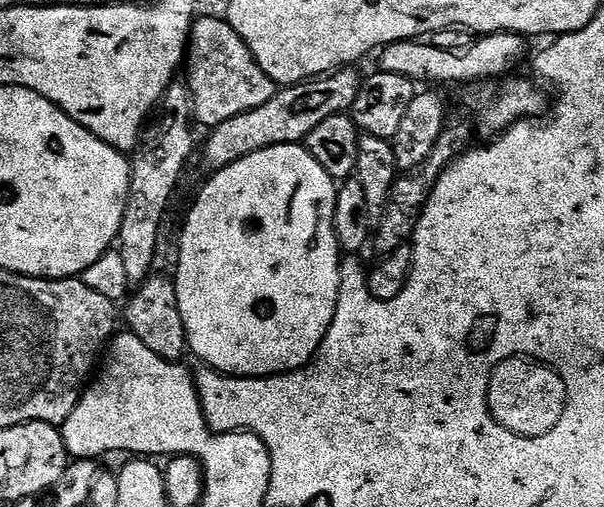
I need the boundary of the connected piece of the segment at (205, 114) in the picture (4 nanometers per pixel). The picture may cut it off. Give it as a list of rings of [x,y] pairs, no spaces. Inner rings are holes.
[[[195,18],[190,28],[190,38],[184,54],[184,82],[190,88],[192,115],[206,126],[213,129],[228,117],[240,117],[240,113],[248,113],[252,109],[260,109],[260,105],[272,101],[276,85],[260,69],[256,57],[244,45],[240,33],[232,29],[225,18]]]

